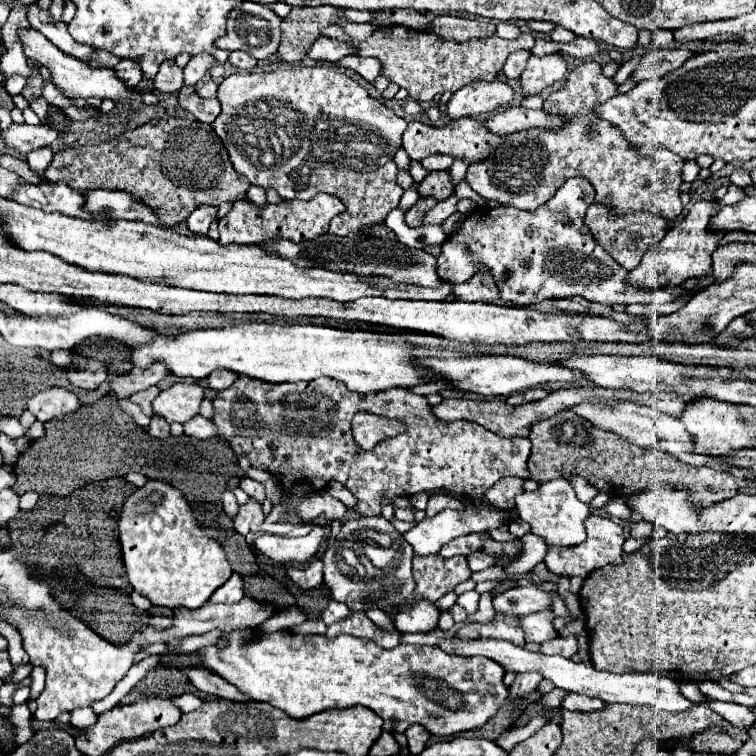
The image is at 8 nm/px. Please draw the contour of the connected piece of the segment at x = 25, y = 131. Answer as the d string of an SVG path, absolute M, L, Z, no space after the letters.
M13 123L9 129L1 131L1 137L9 147L21 153L31 153L35 149L51 145L59 137L59 133L49 125L27 125L27 123L15 125Z

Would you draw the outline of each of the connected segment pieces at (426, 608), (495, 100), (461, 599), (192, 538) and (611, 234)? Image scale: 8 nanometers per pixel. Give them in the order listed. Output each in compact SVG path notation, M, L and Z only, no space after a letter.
M417 599L417 615L409 615L409 609L401 609L391 621L401 633L433 633L439 629L439 609L425 599Z
M479 81L453 93L451 101L447 103L445 115L451 121L457 121L461 117L471 117L471 115L485 115L497 111L499 107L505 107L511 99L513 99L513 89L507 83Z
M469 591L469 593L463 593L463 595L457 597L457 605L463 607L469 615L475 613L477 603L479 603L479 593L477 591Z
M147 481L125 499L117 533L129 585L153 605L197 609L233 573L223 547L197 525L183 493L167 483Z
M593 203L589 207L587 225L589 225L593 237L597 239L597 243L603 245L603 249L627 271L637 267L643 253L649 247L653 247L661 237L665 237L667 229L669 229L669 221L657 219L657 215L653 215L653 213L633 213L633 215L617 217L611 209L607 209L605 205L599 205L599 203Z

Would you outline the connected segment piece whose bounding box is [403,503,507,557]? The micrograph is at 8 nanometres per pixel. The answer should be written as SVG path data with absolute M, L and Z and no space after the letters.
M483 503L477 505L467 505L465 511L455 511L455 509L445 509L441 513L437 513L433 519L425 519L421 523L417 523L411 531L403 533L403 539L413 547L413 555L417 557L425 557L425 555L433 555L439 553L439 549L449 543L455 537L461 535L469 535L469 533L479 533L479 531L489 531L499 527L501 523L507 523L507 513L495 507L487 507Z

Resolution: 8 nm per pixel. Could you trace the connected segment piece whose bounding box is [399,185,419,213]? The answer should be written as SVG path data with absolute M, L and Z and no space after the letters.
M413 185L411 189L407 189L399 201L399 209L405 213L407 207L413 207L419 201L419 193L417 193L417 185Z

